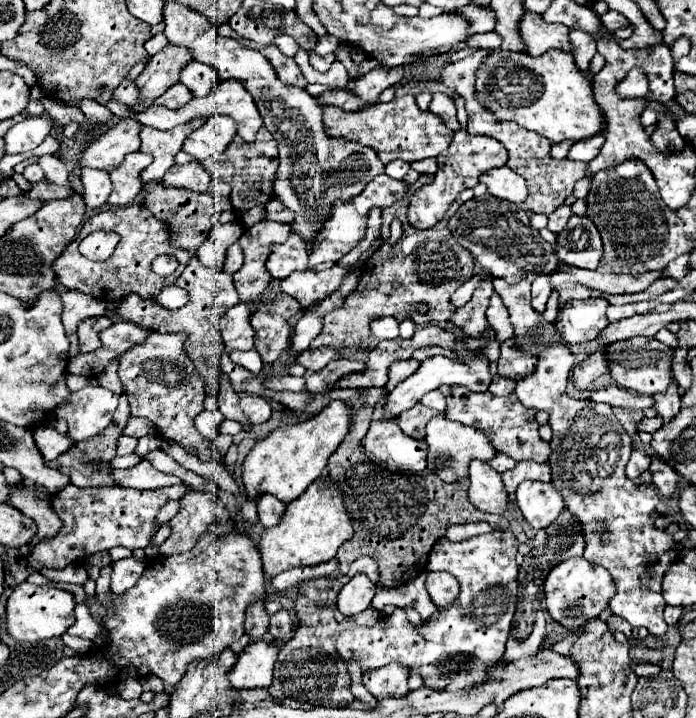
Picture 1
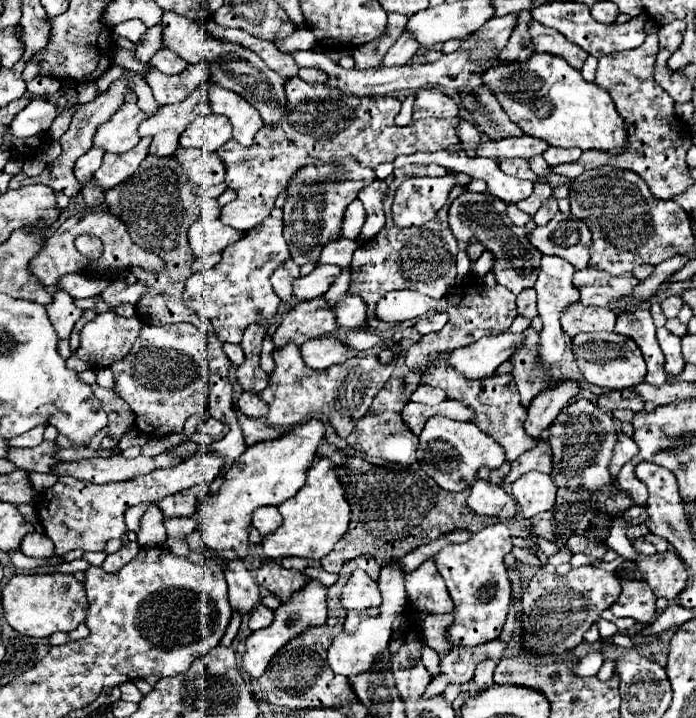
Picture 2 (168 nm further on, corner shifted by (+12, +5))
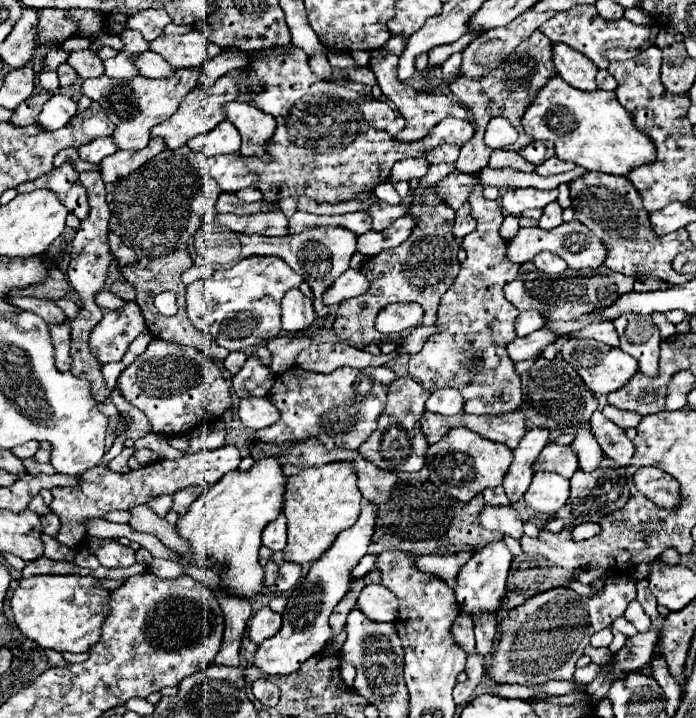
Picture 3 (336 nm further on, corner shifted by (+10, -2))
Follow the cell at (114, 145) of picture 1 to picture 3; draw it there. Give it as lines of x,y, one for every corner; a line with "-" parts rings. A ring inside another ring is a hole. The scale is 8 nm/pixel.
182,68
176,70
174,76
168,76
166,80
150,80
142,76
134,76
130,80
118,80
108,76
98,76
92,80
84,80
82,92
98,102
108,118
116,124
116,130
112,134
114,142
120,146
120,150
142,150
150,142
150,130
168,120
180,106
182,98
198,84
200,68

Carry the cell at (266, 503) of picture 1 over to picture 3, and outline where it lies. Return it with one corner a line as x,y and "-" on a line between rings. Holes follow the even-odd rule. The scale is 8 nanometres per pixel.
283,511
280,512
280,515
274,522
270,522
270,524
264,528
262,544
268,546
268,548
274,550
274,552
284,550
284,546
287,545
287,520

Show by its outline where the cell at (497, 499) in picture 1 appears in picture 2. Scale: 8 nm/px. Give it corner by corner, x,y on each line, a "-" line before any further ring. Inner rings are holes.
480,477
470,485
468,507
480,515
492,515
498,519
510,519
516,513
516,501
500,485
484,481

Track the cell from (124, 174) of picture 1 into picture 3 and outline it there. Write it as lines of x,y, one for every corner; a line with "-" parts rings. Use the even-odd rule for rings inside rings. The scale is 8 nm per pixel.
152,138
150,144
144,150
138,150
138,152
118,150
116,154
106,156
106,160
102,160
102,178
104,178
104,182
114,182
118,178
128,176
130,172
138,170
144,162
148,162
150,158
154,158
162,150
166,150
166,142
162,142
160,138

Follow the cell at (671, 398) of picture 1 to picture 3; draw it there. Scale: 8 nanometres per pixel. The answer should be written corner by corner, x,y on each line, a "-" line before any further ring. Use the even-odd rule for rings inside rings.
624,314
614,320
614,326
620,334
620,350
634,356
646,376
658,376
660,334
652,318
642,314

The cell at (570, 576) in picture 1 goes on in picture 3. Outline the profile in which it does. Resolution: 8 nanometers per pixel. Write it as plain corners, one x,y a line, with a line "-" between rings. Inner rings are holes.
612,576
606,588
590,598
576,596
568,588
548,590
530,598
520,608
510,610
508,620
500,622
500,638
490,658
488,676
498,684
526,686
548,680
570,680
576,660
590,644
590,636
620,618
634,598
636,582
632,576

